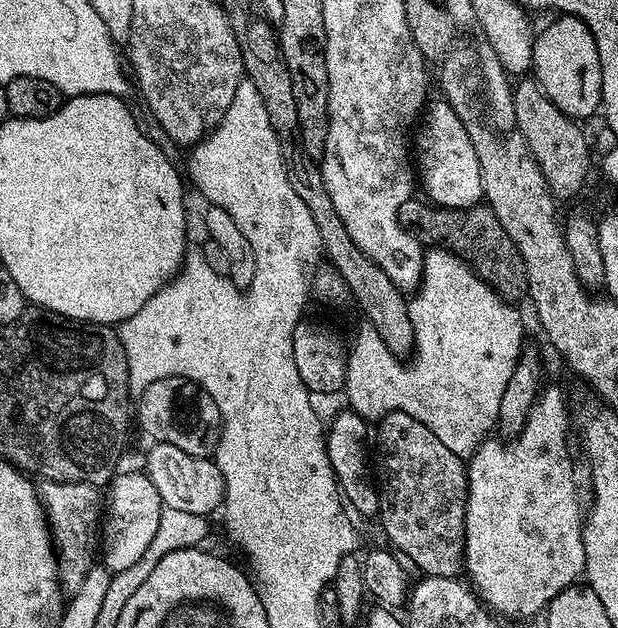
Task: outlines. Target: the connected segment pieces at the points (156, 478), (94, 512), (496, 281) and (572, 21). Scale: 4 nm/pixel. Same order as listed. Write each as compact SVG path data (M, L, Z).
M159 442L147 449L148 466L146 475L157 490L163 507L186 510L187 513L211 517L211 512L221 507L224 502L224 479L218 470L215 459L191 456L186 450L178 450L173 444Z
M44 480L38 491L40 503L48 516L48 526L52 530L52 543L58 553L61 585L69 593L76 593L98 556L98 525L102 520L101 489L95 484Z
M413 198L398 206L398 222L402 230L418 238L418 242L429 249L445 248L453 252L503 300L520 302L527 297L526 262L522 262L518 246L514 246L510 234L502 230L502 222L498 222L494 210L487 203L481 202L469 208L441 208L427 199Z
M560 14L553 24L535 33L532 46L534 79L542 86L546 98L573 118L597 115L601 107L602 71L599 70L598 46L587 23L578 16Z

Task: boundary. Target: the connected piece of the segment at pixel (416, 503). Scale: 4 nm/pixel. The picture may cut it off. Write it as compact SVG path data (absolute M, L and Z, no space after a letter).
M388 412L380 417L374 428L374 448L380 451L378 521L388 535L387 543L401 557L409 556L424 576L459 577L465 571L464 502L468 498L465 461L450 446L445 446L434 430L405 412Z

